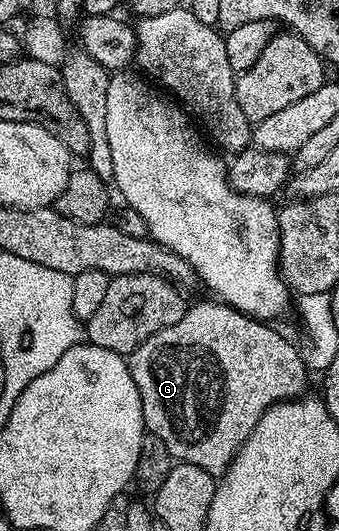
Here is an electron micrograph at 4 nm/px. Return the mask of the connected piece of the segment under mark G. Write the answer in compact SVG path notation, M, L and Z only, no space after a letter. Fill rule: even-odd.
M220 299L190 304L179 323L151 335L128 358L139 391L145 428L167 447L178 462L224 474L241 444L272 405L292 401L306 392L307 368L302 350L296 349L272 324L248 317Z

